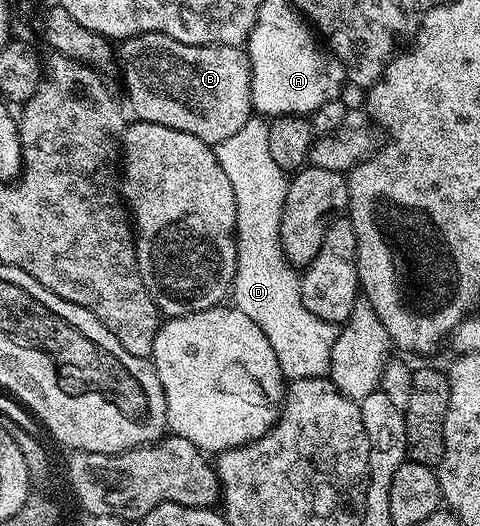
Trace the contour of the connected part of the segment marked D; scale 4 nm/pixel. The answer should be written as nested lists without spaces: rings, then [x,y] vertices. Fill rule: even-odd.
[[[247,128],[241,134],[232,136],[228,140],[217,143],[213,147],[216,160],[220,164],[220,168],[224,168],[224,176],[228,176],[228,181],[232,183],[232,192],[236,196],[236,232],[234,239],[236,240],[236,268],[234,269],[234,284],[232,287],[232,305],[240,312],[244,312],[244,316],[248,316],[248,320],[260,328],[260,332],[264,332],[264,336],[268,336],[268,344],[272,344],[272,352],[276,352],[276,360],[282,369],[282,377],[286,380],[296,378],[324,378],[329,375],[330,361],[332,360],[333,345],[336,344],[339,334],[339,327],[333,322],[325,322],[320,320],[320,316],[312,316],[312,312],[308,312],[308,308],[304,308],[304,300],[300,296],[300,284],[302,279],[299,271],[290,265],[290,261],[282,254],[282,245],[280,244],[280,216],[284,208],[284,200],[286,199],[286,188],[288,185],[287,171],[282,170],[275,160],[272,160],[271,149],[268,148],[268,140],[266,134],[262,130],[254,130]]]

